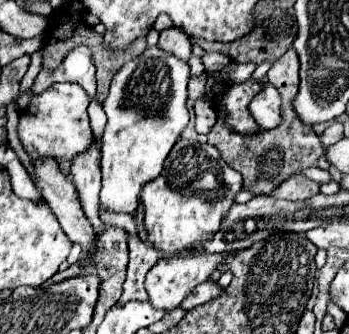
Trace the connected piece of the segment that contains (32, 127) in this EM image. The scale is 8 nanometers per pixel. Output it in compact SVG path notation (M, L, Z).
M52 83L44 93L34 95L30 105L20 113L18 135L24 149L36 157L54 157L68 173L72 157L82 153L92 141L92 129L88 121L90 97L78 83Z

